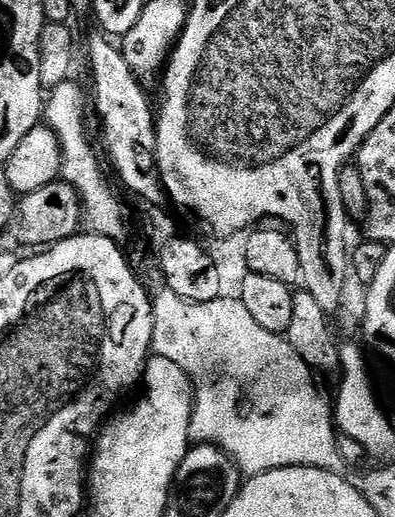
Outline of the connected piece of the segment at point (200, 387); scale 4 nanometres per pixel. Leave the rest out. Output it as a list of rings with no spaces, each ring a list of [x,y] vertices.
[[[166,287],[160,288],[159,294],[154,294],[151,310],[153,311],[153,335],[151,336],[151,347],[156,357],[168,357],[177,363],[177,367],[184,369],[193,382],[195,394],[195,410],[191,416],[191,440],[195,443],[206,443],[216,445],[218,449],[224,449],[239,466],[244,474],[254,475],[256,473],[268,473],[270,469],[288,469],[294,465],[308,465],[310,469],[324,469],[330,473],[340,475],[346,474],[349,467],[345,459],[339,454],[339,437],[335,428],[335,414],[333,412],[333,401],[329,396],[319,390],[315,382],[316,374],[301,360],[297,351],[280,334],[265,331],[249,311],[245,311],[242,301],[216,300],[209,302],[186,301],[178,297],[174,291]]]

